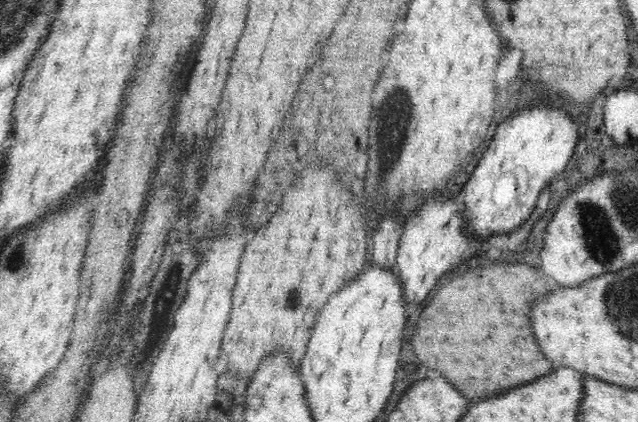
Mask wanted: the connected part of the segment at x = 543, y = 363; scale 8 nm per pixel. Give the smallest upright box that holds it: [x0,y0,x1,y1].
[411,261,561,397]

